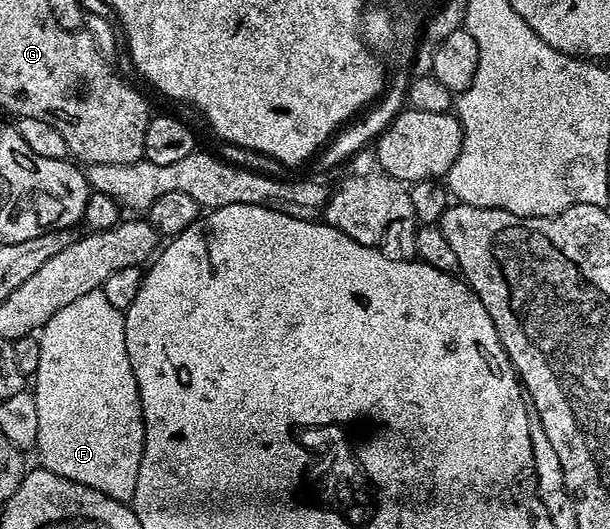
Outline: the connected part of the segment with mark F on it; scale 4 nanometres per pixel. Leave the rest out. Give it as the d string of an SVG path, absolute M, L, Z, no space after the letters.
M103 289L88 292L60 309L41 327L39 336L39 360L38 368L34 375L34 393L38 404L38 440L35 449L40 450L40 458L43 469L54 472L71 482L82 484L86 488L94 488L105 494L107 498L113 498L115 502L131 503L134 496L134 488L138 480L138 468L142 464L142 452L144 451L144 421L142 420L142 408L140 407L140 393L137 388L137 378L134 376L133 366L130 364L129 353L126 352L125 322L123 311L114 308L110 300L106 299Z

